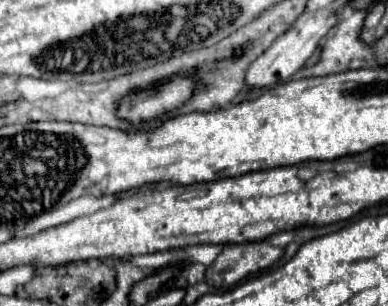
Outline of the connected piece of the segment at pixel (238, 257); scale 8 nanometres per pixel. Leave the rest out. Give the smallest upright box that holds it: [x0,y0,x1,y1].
[206,240,284,286]

